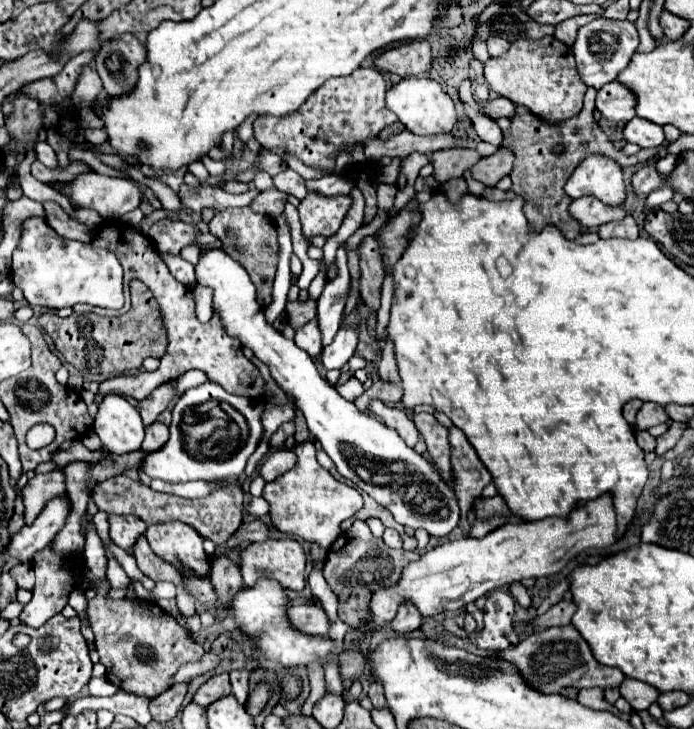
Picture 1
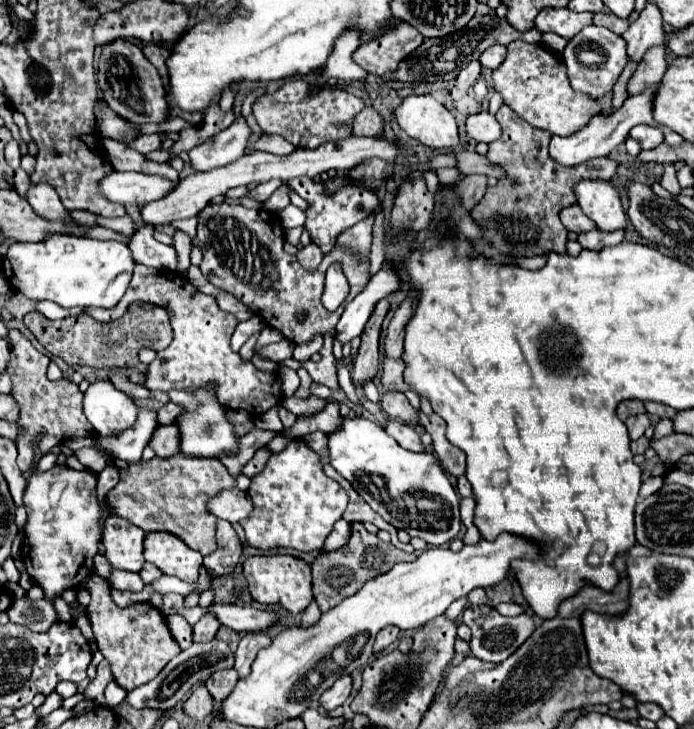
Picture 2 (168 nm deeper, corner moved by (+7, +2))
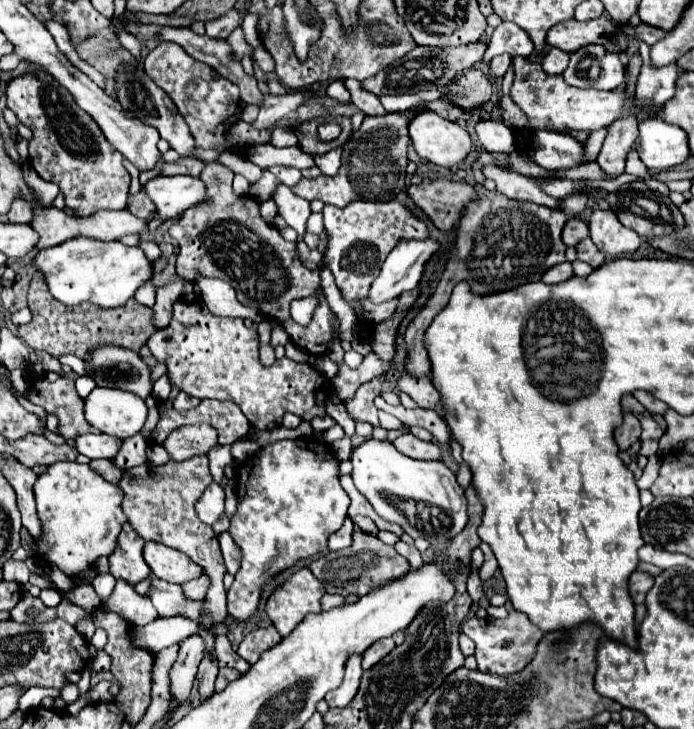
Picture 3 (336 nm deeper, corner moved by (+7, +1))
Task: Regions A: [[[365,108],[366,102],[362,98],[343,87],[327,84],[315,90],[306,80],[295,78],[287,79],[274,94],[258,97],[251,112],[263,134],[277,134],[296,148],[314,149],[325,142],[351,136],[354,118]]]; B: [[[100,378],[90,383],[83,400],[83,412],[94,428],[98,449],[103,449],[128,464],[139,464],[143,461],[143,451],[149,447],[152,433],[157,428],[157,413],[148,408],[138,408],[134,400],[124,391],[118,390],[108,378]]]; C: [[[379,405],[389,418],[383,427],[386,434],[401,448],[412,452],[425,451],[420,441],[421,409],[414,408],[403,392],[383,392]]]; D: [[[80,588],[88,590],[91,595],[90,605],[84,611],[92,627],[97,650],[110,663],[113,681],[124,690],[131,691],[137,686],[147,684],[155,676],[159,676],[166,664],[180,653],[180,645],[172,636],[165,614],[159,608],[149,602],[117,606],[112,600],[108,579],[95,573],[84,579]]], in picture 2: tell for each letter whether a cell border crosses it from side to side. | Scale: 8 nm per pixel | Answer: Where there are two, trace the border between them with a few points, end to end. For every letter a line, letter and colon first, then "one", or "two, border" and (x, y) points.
A: one
B: two, border (139, 408), (135, 421), (129, 428), (112, 438), (97, 437)
C: two, border (389, 419), (395, 418), (419, 428)
D: one

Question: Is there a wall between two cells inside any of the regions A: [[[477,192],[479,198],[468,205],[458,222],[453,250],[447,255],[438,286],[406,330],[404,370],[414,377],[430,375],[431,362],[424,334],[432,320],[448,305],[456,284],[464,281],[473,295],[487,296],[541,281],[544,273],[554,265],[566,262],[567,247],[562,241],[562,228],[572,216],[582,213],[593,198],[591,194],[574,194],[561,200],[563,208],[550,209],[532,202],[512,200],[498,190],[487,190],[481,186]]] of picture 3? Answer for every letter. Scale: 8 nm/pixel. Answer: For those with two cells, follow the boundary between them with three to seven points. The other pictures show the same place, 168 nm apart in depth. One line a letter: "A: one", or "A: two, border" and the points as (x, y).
A: one

